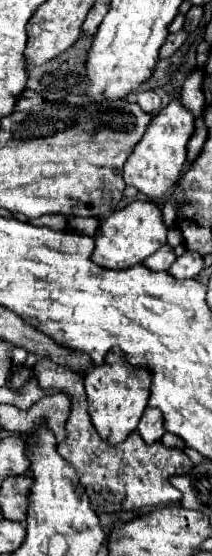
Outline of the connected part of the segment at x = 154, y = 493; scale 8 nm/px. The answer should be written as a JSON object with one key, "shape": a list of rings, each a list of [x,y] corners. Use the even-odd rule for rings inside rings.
{"shape":[[[43,358],[41,364],[33,368],[35,378],[41,388],[57,388],[65,390],[71,396],[71,416],[67,420],[67,438],[57,446],[61,458],[65,458],[79,474],[81,484],[87,494],[91,494],[93,510],[111,508],[111,504],[119,504],[121,510],[135,510],[141,506],[159,506],[173,504],[181,500],[181,492],[171,486],[171,476],[183,476],[193,470],[193,462],[185,456],[183,450],[165,448],[161,442],[145,444],[139,432],[129,434],[129,438],[121,444],[111,446],[103,442],[95,432],[91,418],[87,414],[87,398],[83,390],[83,374],[75,374],[67,370],[67,366],[59,366],[49,358]]]}

